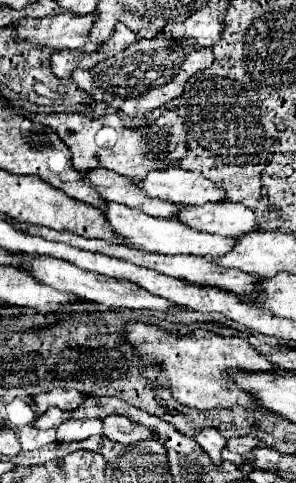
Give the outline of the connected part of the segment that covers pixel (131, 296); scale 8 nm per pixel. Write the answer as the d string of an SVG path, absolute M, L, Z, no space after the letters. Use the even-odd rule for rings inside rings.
M20 254L20 258L24 258L24 270L28 274L32 274L38 282L42 284L48 284L56 290L64 290L64 292L72 292L72 294L78 294L80 298L84 300L90 300L90 302L98 302L98 304L106 304L108 308L130 308L130 310L172 310L176 304L172 304L170 300L166 298L160 298L160 296L154 296L150 292L146 292L144 288L138 288L136 284L130 284L128 280L114 280L114 278L106 278L102 274L96 274L96 272L86 272L74 264L68 264L64 260L58 260L58 258L50 258L50 256L30 256L30 254Z

